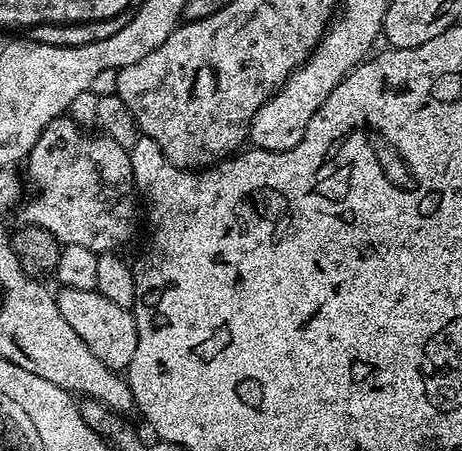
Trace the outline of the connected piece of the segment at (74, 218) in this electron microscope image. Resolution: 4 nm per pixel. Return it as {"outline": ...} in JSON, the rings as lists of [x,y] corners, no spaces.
{"outline":[[[62,115],[47,123],[27,158],[27,185],[33,188],[34,197],[20,206],[22,222],[51,231],[51,235],[55,235],[62,245],[87,247],[87,251],[96,254],[117,253],[120,245],[127,244],[137,229],[139,194],[133,182],[131,159],[128,148],[122,142],[100,132],[88,132],[91,131],[78,125],[69,115]]]}

